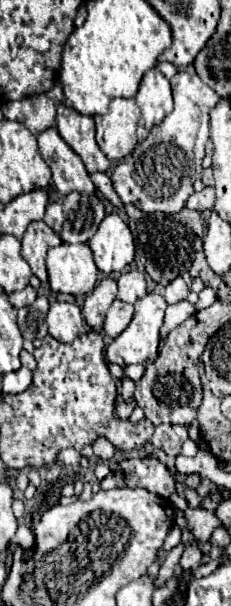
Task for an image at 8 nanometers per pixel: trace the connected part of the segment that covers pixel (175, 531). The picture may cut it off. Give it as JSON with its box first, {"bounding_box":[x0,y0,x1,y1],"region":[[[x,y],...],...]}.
{"bounding_box":[158,526,181,562],"region":[[[173,526],[165,539],[164,545],[158,552],[158,560],[160,562],[164,561],[168,552],[181,542],[181,538],[181,530],[177,526]]]}

